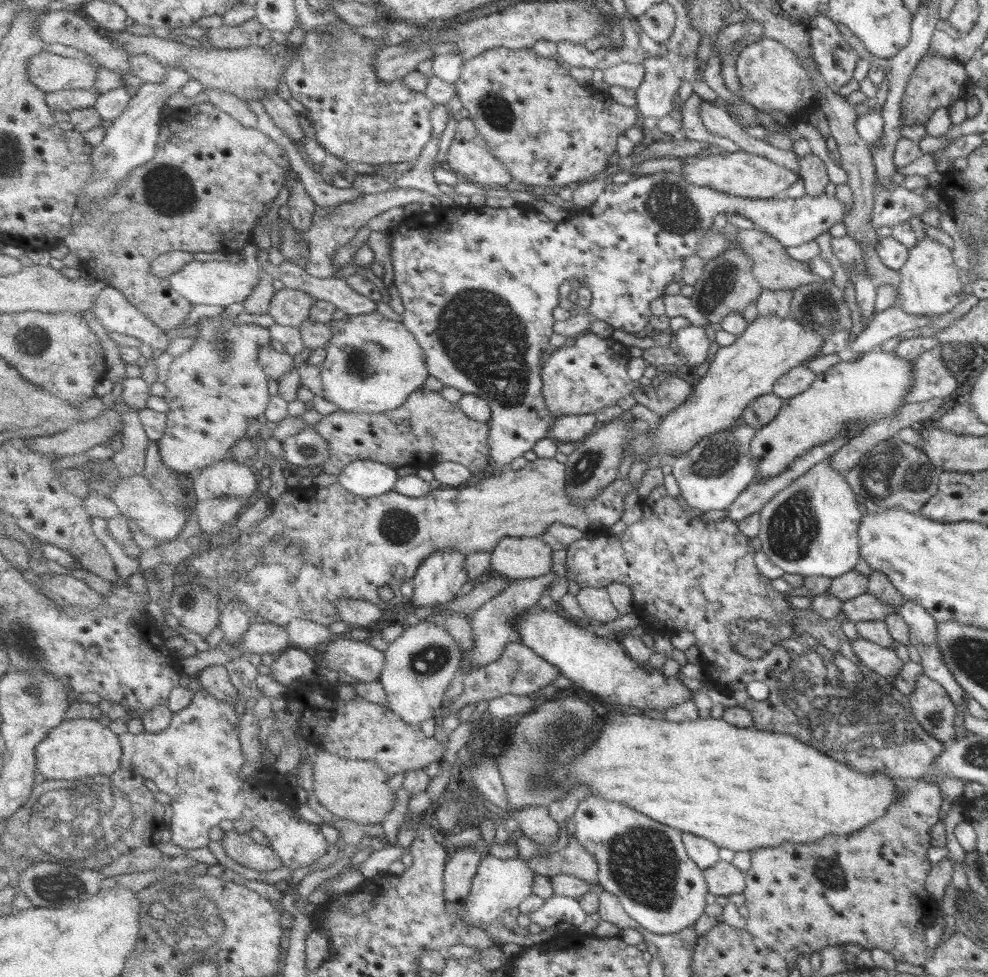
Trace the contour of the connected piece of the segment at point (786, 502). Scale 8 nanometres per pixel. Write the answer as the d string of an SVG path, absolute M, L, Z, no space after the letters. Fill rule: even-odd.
M826 457L802 476L795 478L784 490L776 493L759 510L761 529L757 537L761 540L761 551L788 574L802 574L805 578L826 577L831 580L846 574L854 569L861 557L858 527L863 514L856 504L858 499L842 471L836 470L831 465L831 458Z

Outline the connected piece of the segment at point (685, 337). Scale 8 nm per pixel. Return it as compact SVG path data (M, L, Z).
M690 325L676 332L677 344L689 360L688 368L700 366L705 362L711 341L703 327Z

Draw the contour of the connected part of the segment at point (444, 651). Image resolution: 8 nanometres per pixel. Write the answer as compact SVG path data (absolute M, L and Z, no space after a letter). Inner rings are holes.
M421 621L418 625L407 627L403 635L397 638L386 653L387 666L382 673L381 683L387 694L390 708L398 713L398 716L408 722L414 728L421 728L425 720L435 719L437 710L443 707L444 696L452 684L454 678L459 678L458 669L465 662L466 654L450 632L436 622Z

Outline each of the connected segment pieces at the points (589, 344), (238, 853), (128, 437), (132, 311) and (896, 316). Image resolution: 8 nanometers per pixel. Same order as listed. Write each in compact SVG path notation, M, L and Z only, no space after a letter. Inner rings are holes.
M589 331L569 339L545 362L545 399L558 417L566 415L598 414L602 408L616 406L620 400L633 396L641 386L633 379L629 366L633 360L630 347L612 337L602 339Z
M234 829L227 832L221 842L230 857L250 870L268 873L270 871L283 870L287 867L281 855L277 853L277 850L274 850L270 845L258 844L248 832L240 833Z
M123 397L114 407L120 411L125 429L125 447L114 454L114 461L124 478L146 474L146 454L151 438L145 429L139 412L131 407Z
M106 286L97 298L95 314L108 332L116 331L137 336L145 344L163 351L170 348L172 338L163 328L152 322L130 299L116 287Z
M894 306L880 313L874 312L865 329L850 339L848 350L863 353L876 350L884 340L897 337L908 330L930 326L936 318L938 318L936 315L925 317L911 315Z

